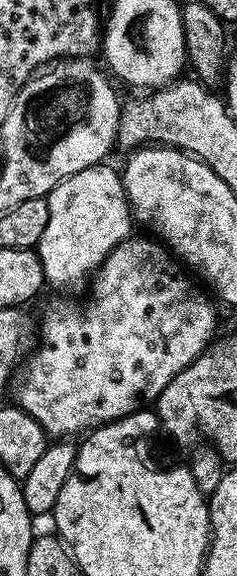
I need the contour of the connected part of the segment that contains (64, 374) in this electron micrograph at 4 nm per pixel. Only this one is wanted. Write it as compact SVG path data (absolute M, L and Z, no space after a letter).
M131 237L125 239L120 245L116 245L116 249L112 249L112 253L108 253L106 260L99 265L98 270L94 272L92 278L89 280L90 300L86 304L73 303L70 300L73 298L70 297L54 297L58 299L52 300L43 309L42 344L35 349L34 356L30 360L28 360L29 358L25 360L25 363L27 362L26 368L24 368L24 363L20 374L17 376L16 387L18 383L18 399L16 399L16 403L17 406L23 407L45 429L47 436L74 437L70 435L78 434L78 436L81 436L83 433L89 432L95 427L100 427L104 423L111 423L114 419L130 415L134 411L153 404L157 400L160 392L168 385L168 381L172 381L172 377L176 377L176 373L180 373L190 362L197 359L215 338L214 326L218 323L218 315L214 312L215 300L187 274L183 264L161 242L155 241L153 238L150 239Z

